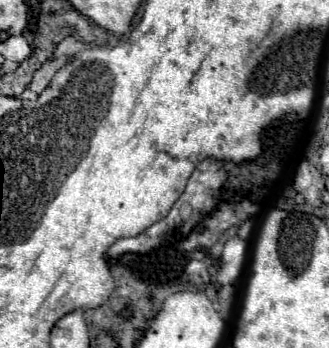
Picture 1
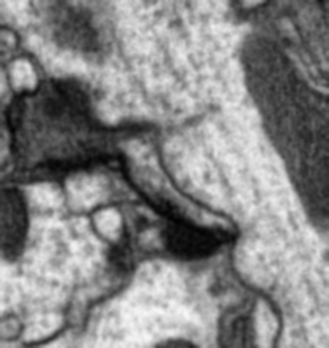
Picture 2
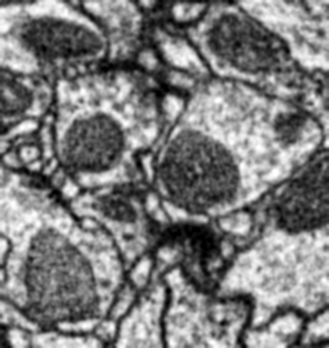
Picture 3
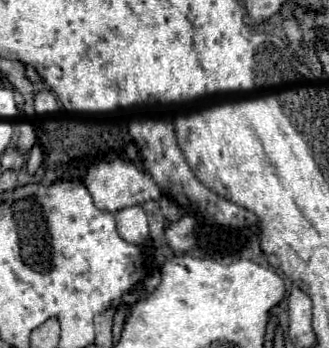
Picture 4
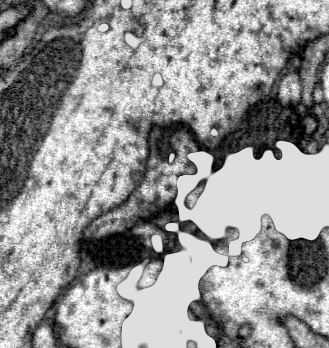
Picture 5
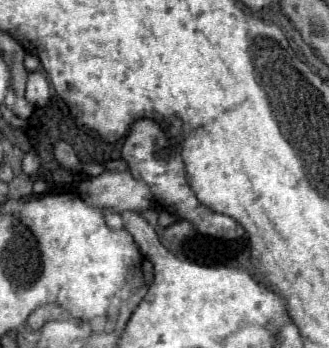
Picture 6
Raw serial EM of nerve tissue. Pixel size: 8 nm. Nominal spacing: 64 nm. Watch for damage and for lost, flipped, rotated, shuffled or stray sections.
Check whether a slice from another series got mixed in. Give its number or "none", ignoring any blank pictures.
3

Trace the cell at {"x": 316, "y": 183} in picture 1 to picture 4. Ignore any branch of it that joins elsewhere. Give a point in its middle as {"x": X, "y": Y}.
{"x": 0, "y": 183}

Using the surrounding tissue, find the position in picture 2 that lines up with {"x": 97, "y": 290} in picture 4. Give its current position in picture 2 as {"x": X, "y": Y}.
{"x": 70, "y": 284}

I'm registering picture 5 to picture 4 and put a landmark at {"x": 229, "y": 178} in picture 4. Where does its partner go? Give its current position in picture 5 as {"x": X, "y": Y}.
{"x": 101, "y": 196}

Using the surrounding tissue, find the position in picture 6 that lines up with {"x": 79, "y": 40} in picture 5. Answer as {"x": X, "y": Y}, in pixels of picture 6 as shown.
{"x": 249, "y": 36}

